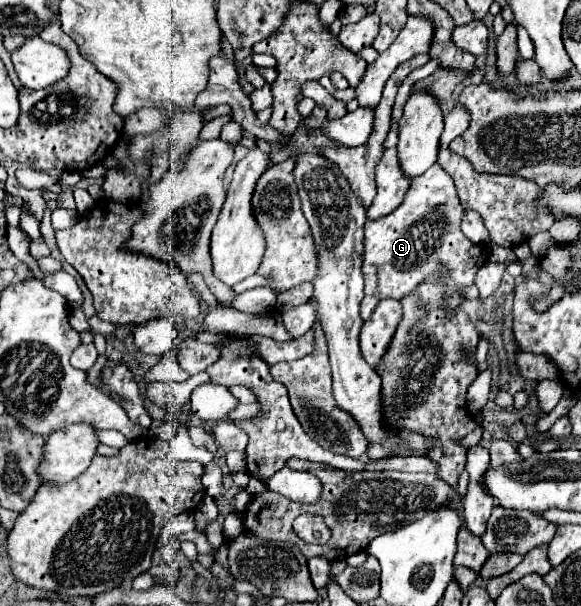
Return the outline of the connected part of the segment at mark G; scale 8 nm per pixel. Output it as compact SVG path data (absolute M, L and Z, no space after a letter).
M435 163L423 175L411 181L403 203L393 213L365 223L361 253L365 297L359 307L359 315L363 321L369 319L375 303L385 297L405 297L409 291L413 291L413 287L417 287L421 279L425 279L425 275L433 275L433 271L443 265L449 269L449 279L445 279L445 285L449 287L445 307L463 305L465 299L461 299L459 289L473 283L479 267L485 263L485 255L461 233L461 215L463 207L459 203L453 179L441 169L439 163Z

